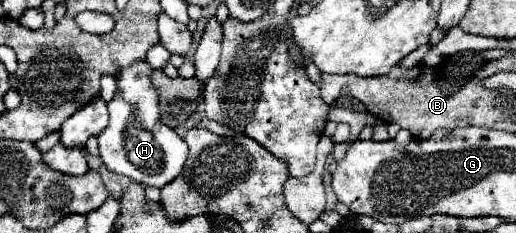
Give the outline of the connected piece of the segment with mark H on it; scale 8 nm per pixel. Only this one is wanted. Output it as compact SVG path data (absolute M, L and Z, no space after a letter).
M147 60L133 62L133 66L127 66L121 70L121 74L117 74L117 92L109 102L109 124L97 136L97 140L101 160L111 172L129 176L143 186L163 188L175 180L177 174L181 174L189 148L183 138L175 134L175 130L161 122L157 90L153 90L151 74L153 68L147 64Z

